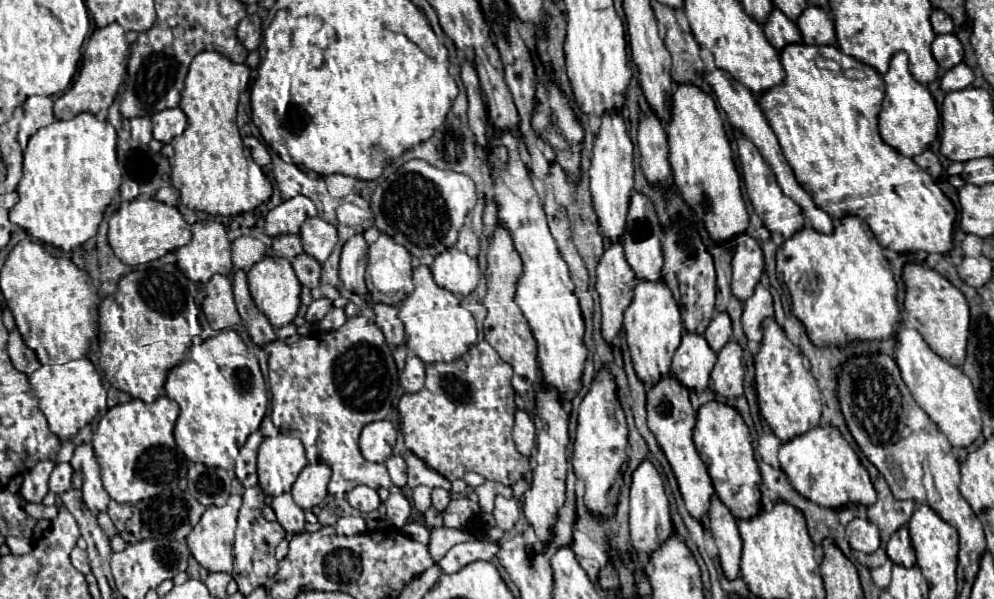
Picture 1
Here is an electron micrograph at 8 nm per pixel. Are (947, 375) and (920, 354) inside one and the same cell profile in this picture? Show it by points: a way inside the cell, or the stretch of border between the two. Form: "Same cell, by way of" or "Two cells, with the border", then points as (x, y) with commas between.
Same cell, by way of (929, 359)

